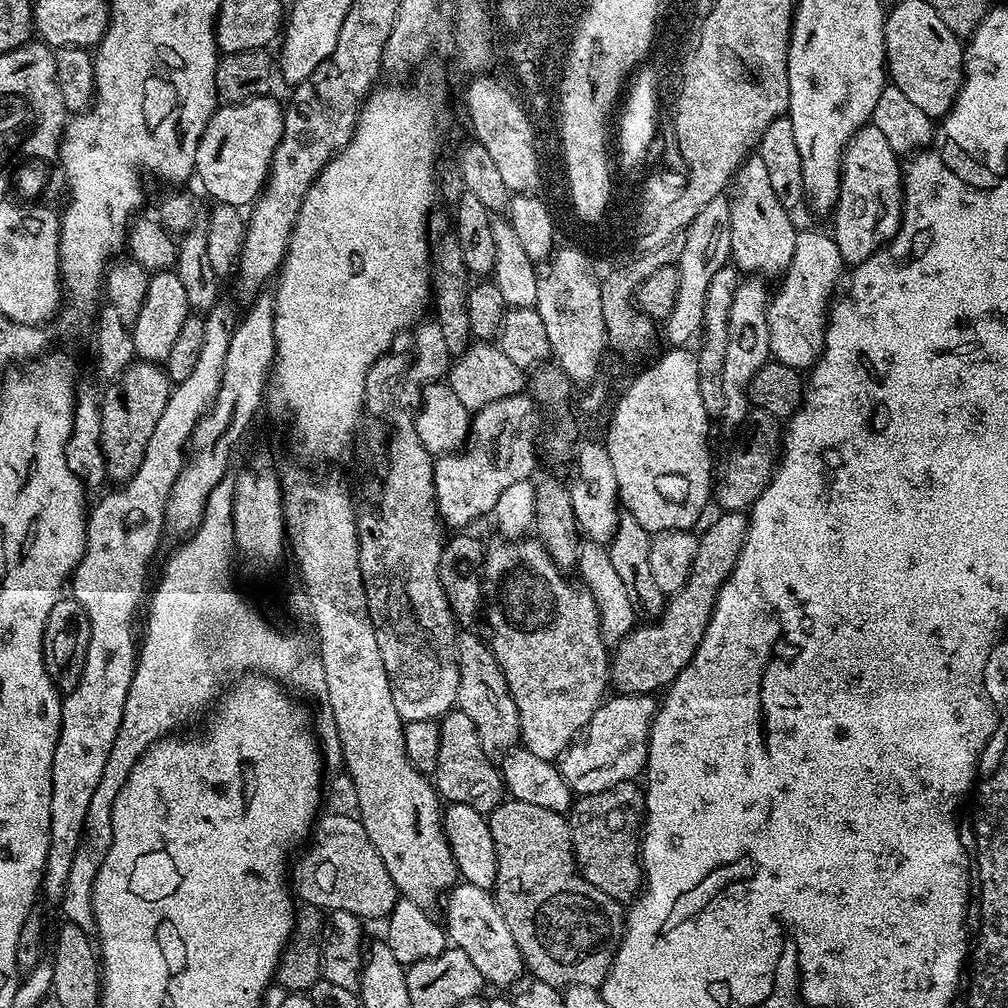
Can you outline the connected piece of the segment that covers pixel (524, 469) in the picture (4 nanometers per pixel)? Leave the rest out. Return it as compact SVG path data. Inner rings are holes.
M531 395L507 396L495 400L471 417L466 450L441 456L433 463L438 515L452 530L464 530L471 520L495 513L498 498L514 482L532 480L538 452L524 448L524 419L534 409Z

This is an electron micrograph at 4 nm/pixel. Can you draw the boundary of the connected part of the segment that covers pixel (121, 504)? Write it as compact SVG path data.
M217 302L204 316L206 338L202 338L202 351L198 354L198 362L194 365L190 378L186 378L186 382L175 385L169 391L166 410L162 410L162 418L158 418L158 423L150 434L150 442L146 442L146 458L142 458L142 466L138 466L135 474L123 481L122 486L117 487L120 488L117 492L108 492L96 505L93 503L88 514L88 537L84 547L84 557L80 559L76 571L72 573L70 592L72 588L71 595L74 599L82 602L82 606L86 606L86 614L90 617L90 646L86 650L86 666L82 670L78 686L73 692L67 693L62 700L64 705L62 726L52 763L50 850L46 854L42 885L43 899L48 899L52 906L59 905L62 894L66 894L70 866L74 866L76 851L81 848L86 836L84 824L88 820L90 801L94 799L94 790L98 790L98 782L102 782L102 770L106 770L106 758L110 758L114 738L118 738L118 726L122 726L122 710L126 706L126 694L136 673L138 659L136 615L139 612L141 615L142 605L150 592L148 571L152 568L152 559L155 558L160 543L166 540L164 531L166 504L170 492L174 490L174 482L178 482L178 474L184 465L188 439L192 437L194 426L211 408L212 399L218 394L218 386L222 382L222 368L226 366L226 352L230 350L232 329L238 323L237 313L232 313L231 306L224 303Z

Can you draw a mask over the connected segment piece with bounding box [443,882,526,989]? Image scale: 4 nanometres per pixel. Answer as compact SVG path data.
M460 882L447 896L448 905L444 908L443 923L449 941L469 955L470 962L478 966L478 974L482 974L485 982L511 989L525 975L526 969L522 954L514 942L514 934L510 934L510 926L506 926L500 907L496 904L495 895L487 888Z

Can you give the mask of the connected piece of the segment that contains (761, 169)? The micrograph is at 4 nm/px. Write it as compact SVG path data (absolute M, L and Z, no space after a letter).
M749 155L736 169L734 184L736 193L730 196L731 263L744 274L779 277L794 258L798 225L774 195L766 162L762 162L760 155Z

